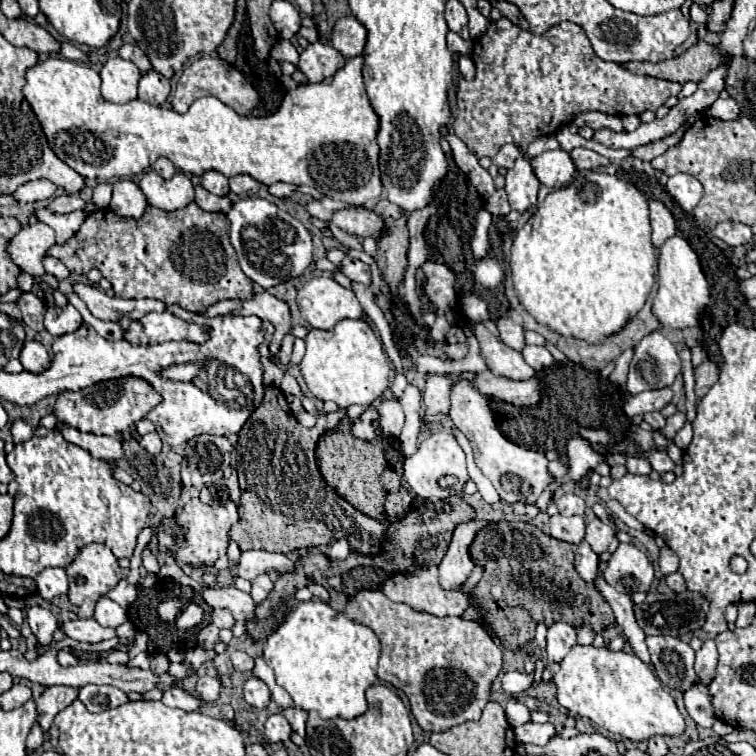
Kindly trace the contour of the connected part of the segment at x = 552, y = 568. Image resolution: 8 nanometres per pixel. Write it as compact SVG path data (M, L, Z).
M489 522L485 528L481 528L475 534L475 540L469 546L469 554L475 566L483 566L483 578L475 586L473 596L469 596L469 608L461 614L461 618L473 620L481 624L483 628L487 628L487 632L493 638L501 640L503 648L507 650L519 650L523 644L527 644L533 638L535 626L539 622L543 622L545 626L551 626L555 622L565 622L573 628L589 626L595 634L613 626L615 616L613 616L611 606L607 604L607 600L601 596L601 592L593 584L585 582L577 574L573 566L575 548L577 546L569 542L561 542L561 540L555 540L543 534L531 522L511 522L511 526L509 522Z

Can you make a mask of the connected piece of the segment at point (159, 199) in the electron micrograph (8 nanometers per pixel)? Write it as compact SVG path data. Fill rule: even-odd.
M147 172L143 174L139 188L143 190L151 206L169 210L169 212L191 204L195 198L193 184L183 172L177 172L171 180L165 180L155 172Z

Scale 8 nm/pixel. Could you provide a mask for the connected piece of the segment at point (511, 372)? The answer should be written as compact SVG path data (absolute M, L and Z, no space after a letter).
M483 324L475 326L475 336L481 344L481 354L493 374L513 380L529 380L535 376L535 370L523 360L521 352L511 350L509 346L499 342Z

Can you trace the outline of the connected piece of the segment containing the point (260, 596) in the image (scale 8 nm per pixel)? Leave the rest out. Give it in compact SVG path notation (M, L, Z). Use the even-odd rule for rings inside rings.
M267 574L257 576L257 578L253 580L253 590L251 590L253 602L255 602L255 604L261 604L261 602L269 596L271 590L273 590L273 582L269 580L269 576L267 576Z

